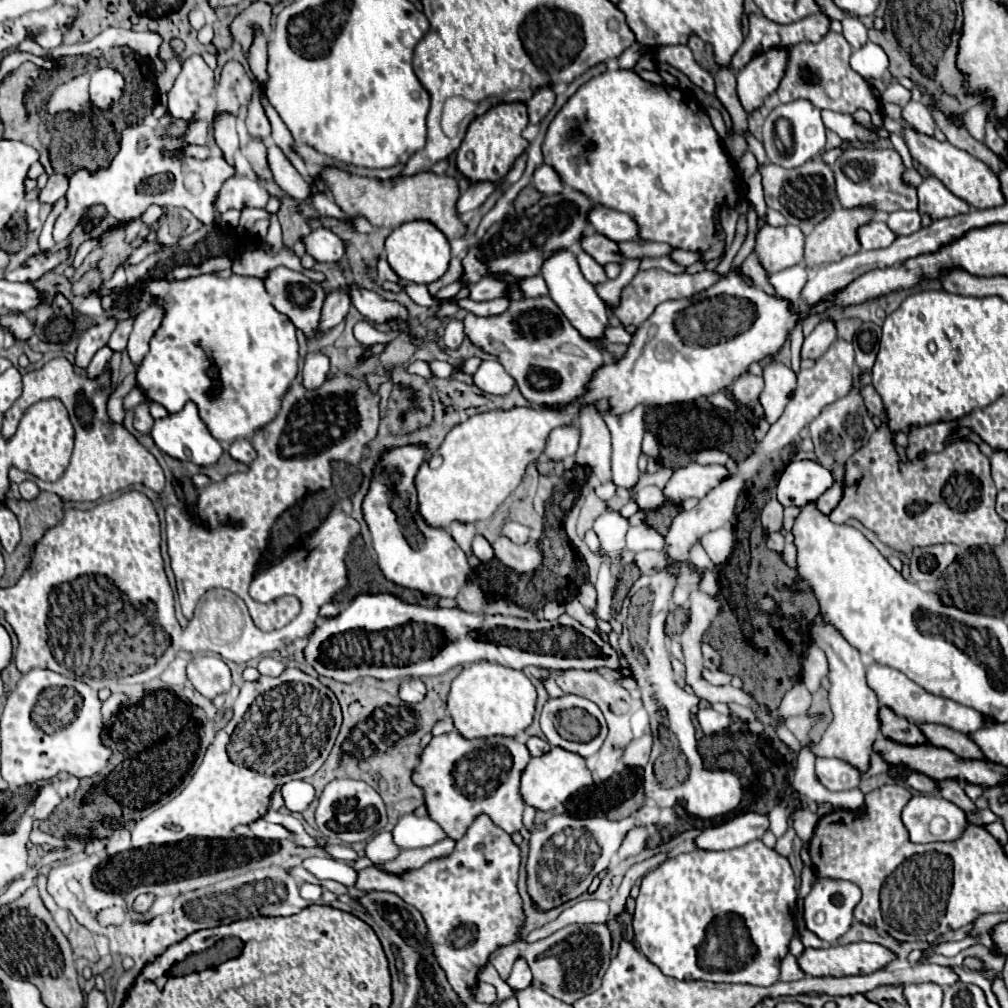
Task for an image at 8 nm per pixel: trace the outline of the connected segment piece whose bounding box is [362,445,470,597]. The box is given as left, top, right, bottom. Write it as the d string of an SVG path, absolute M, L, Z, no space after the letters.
M426 445L386 449L374 467L374 479L370 481L370 489L362 501L362 515L372 535L378 567L386 579L394 581L400 587L418 589L428 595L456 597L458 589L466 583L466 577L470 573L466 555L454 543L448 529L430 527L416 511L418 495L414 477L426 455Z

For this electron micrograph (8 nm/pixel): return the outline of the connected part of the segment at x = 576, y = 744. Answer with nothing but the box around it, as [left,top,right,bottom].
[540,693,608,757]

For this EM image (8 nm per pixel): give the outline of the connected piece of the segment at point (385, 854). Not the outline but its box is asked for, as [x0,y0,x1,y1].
[366,833,400,863]

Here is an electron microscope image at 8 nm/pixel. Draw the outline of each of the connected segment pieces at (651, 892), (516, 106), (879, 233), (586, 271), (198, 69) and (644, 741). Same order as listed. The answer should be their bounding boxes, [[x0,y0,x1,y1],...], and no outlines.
[[634,841,796,987],[458,103,528,183],[858,221,894,249],[576,251,608,285],[168,53,214,121],[622,733,652,767]]

